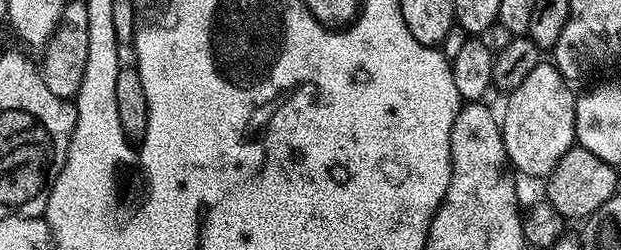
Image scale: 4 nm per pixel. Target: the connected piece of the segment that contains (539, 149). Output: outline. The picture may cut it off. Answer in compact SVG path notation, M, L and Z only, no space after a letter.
M543 60L540 61L539 65L533 68L529 76L525 77L525 80L522 81L522 83L518 85L514 91L506 95L505 100L507 100L507 107L504 108L503 114L501 110L503 143L505 144L505 152L507 153L508 163L510 163L510 165L514 167L514 169L518 171L520 175L523 173L528 174L528 176L531 178L539 178L539 180L546 179L547 175L553 172L553 168L557 168L557 160L561 160L561 156L565 156L565 152L569 152L569 148L573 145L576 145L577 139L575 137L575 99L577 94L576 91L571 91L571 86L572 83L568 81L568 79L561 76L561 72L557 67L555 67L550 61Z

